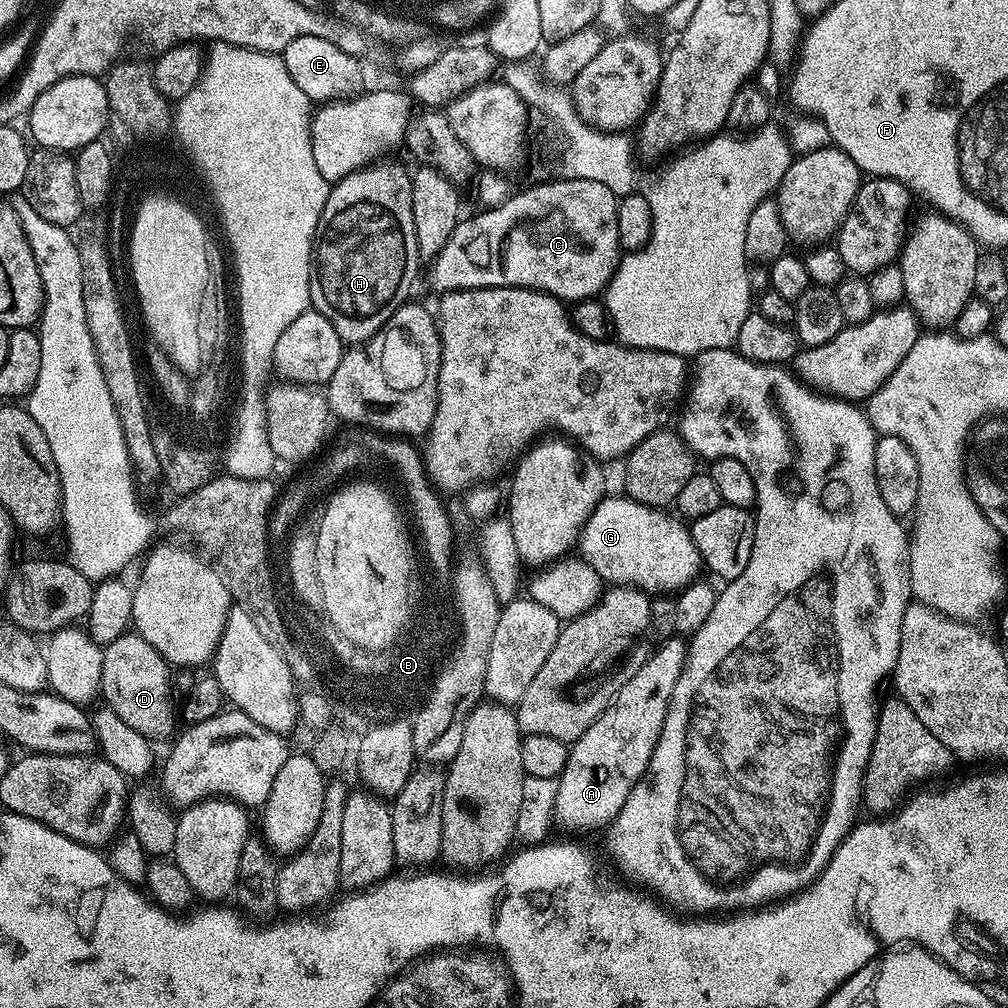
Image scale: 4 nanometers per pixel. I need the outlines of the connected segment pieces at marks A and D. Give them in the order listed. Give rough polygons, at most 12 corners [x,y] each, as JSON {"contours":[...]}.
{"contours":[[[664,645],[569,747],[555,823],[611,824],[644,777],[686,655]],[[135,634],[103,645],[100,696],[149,738],[177,731],[173,669]]]}

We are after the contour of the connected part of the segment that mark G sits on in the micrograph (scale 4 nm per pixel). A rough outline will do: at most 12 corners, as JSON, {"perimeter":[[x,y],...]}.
{"perimeter":[[605,495],[579,555],[609,585],[678,594],[701,575],[689,525]]}

